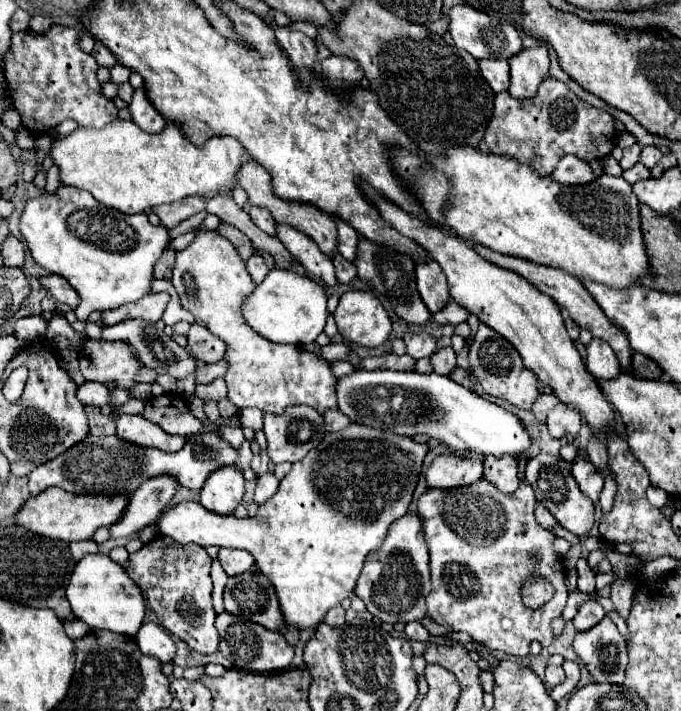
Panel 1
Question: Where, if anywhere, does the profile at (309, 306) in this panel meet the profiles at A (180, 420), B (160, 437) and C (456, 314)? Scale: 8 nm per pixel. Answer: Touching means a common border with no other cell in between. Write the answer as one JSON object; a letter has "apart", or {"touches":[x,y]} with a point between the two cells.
{"A":"apart","B":"apart","C":"apart"}

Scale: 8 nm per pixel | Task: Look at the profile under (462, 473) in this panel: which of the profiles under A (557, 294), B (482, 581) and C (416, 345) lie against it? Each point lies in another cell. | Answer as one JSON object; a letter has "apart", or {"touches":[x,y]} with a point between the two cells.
{"A":"apart","B":{"touches":[457,487]},"C":"apart"}

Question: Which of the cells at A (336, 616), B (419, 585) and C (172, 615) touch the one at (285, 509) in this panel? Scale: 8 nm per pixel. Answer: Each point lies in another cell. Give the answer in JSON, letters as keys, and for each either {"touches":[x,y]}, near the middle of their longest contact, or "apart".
{"A":{"touches":[329,609]},"B":{"touches":[376,549]},"C":{"touches":[187,543]}}

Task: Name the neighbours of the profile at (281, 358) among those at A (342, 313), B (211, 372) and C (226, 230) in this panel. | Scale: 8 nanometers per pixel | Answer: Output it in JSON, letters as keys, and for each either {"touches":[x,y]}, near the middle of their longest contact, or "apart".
{"A":"apart","B":{"touches":[227,366]},"C":{"touches":[232,245]}}

